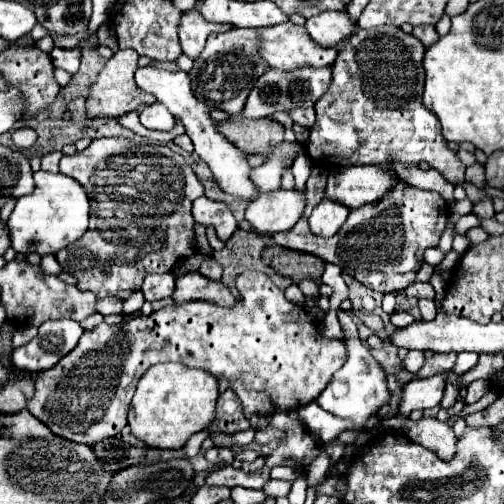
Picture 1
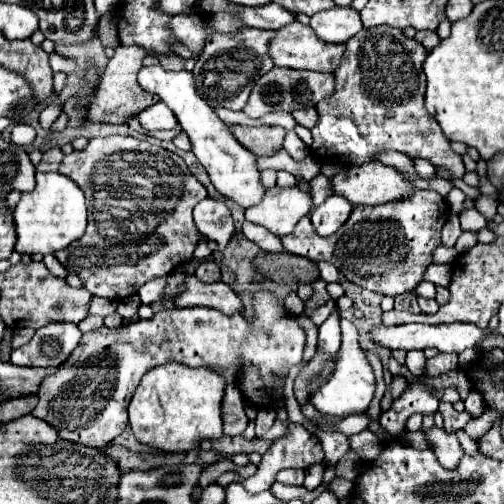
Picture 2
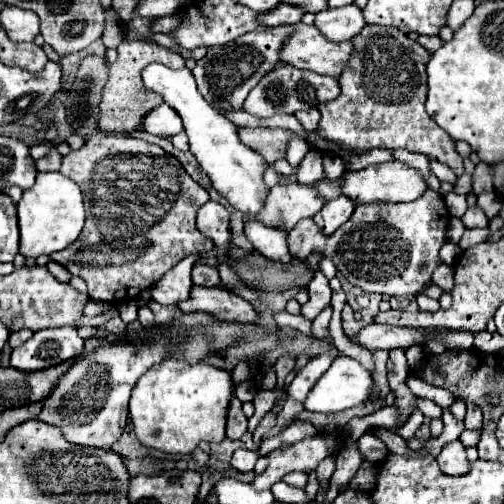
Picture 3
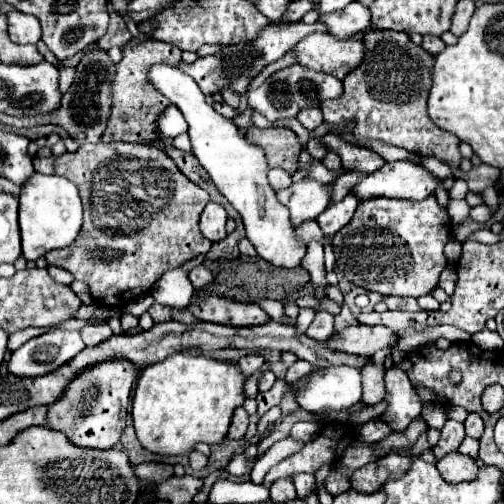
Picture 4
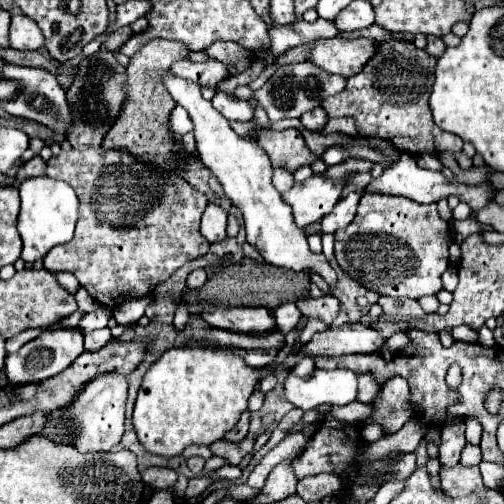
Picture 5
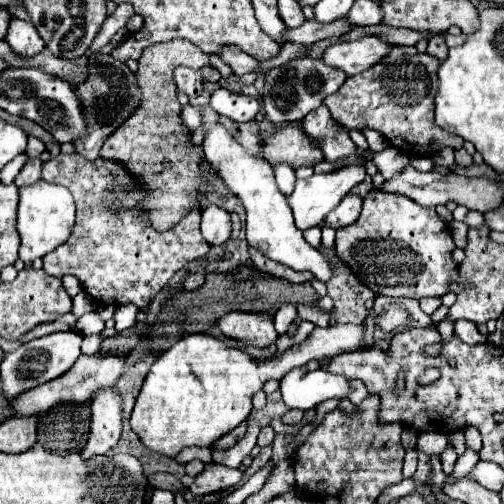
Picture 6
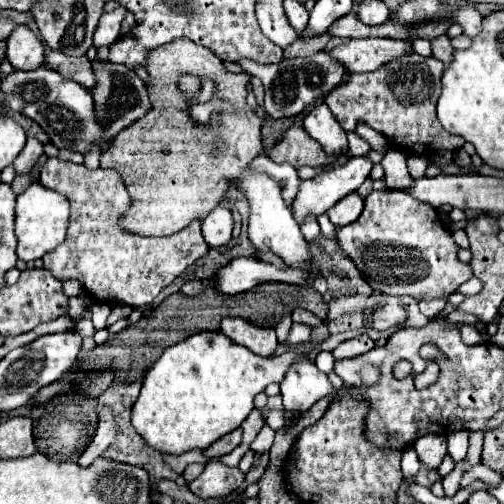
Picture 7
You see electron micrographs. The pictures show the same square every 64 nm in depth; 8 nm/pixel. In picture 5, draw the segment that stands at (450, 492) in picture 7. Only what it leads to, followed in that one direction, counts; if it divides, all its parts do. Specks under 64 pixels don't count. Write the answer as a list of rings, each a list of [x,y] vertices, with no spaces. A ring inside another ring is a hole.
[[[468,442],[468,444],[464,446],[464,450],[462,450],[460,462],[462,462],[464,466],[476,466],[476,464],[480,464],[480,448]]]

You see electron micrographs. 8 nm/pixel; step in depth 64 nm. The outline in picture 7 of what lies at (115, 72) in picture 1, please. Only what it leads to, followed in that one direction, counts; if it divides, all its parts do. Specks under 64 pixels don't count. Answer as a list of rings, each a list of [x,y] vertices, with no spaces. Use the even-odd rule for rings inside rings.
[[[180,38],[174,40],[170,44],[164,44],[160,48],[154,48],[152,52],[148,52],[148,60],[146,60],[146,72],[148,72],[148,98],[152,100],[152,108],[146,112],[146,116],[142,116],[140,120],[136,120],[136,124],[130,124],[130,128],[124,128],[124,132],[118,132],[112,140],[112,144],[100,154],[100,166],[104,168],[116,168],[122,178],[124,184],[132,196],[132,206],[124,216],[122,226],[126,230],[132,230],[136,234],[144,234],[144,236],[170,236],[174,232],[178,232],[180,228],[188,226],[192,220],[202,220],[210,210],[214,210],[218,206],[218,202],[222,200],[224,190],[228,188],[228,184],[232,180],[238,178],[240,168],[246,166],[248,162],[252,162],[258,154],[262,154],[264,146],[262,146],[262,120],[244,108],[244,100],[246,100],[246,84],[250,84],[250,74],[230,74],[224,70],[222,62],[204,46],[194,44],[188,38]],[[190,72],[196,74],[198,78],[208,76],[216,82],[216,94],[234,102],[238,106],[238,112],[234,114],[222,114],[222,120],[218,126],[214,126],[212,130],[204,132],[206,124],[194,124],[188,116],[188,108],[194,100],[188,100],[180,90],[178,90],[178,76]],[[214,136],[222,136],[226,142],[224,150],[214,150]]]

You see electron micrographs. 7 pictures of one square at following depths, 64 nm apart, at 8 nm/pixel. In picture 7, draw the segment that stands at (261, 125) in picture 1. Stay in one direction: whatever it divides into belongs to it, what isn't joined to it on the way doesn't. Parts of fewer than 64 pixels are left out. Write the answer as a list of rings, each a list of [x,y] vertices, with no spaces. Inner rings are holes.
[[[292,124],[292,128],[288,128],[288,132],[284,132],[284,136],[270,148],[268,158],[278,164],[288,162],[294,168],[300,168],[304,164],[320,168],[334,162],[338,156],[328,156],[322,146],[304,132],[302,124]]]

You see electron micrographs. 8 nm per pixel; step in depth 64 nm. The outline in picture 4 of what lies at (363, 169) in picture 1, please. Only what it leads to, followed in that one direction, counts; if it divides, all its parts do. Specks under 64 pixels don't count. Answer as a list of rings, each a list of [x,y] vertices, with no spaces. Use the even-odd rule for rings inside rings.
[[[408,160],[386,162],[380,170],[366,174],[352,188],[358,200],[372,198],[400,198],[400,200],[424,200],[434,194],[436,176],[426,168]]]

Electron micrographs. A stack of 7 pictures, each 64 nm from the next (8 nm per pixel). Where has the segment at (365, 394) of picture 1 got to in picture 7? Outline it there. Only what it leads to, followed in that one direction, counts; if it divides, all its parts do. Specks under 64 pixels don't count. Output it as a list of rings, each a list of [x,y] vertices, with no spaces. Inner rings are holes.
[[[308,358],[294,362],[280,382],[282,400],[286,410],[306,412],[320,398],[334,392],[334,384],[328,374],[320,372]]]

